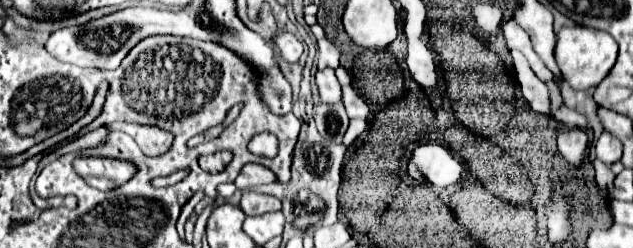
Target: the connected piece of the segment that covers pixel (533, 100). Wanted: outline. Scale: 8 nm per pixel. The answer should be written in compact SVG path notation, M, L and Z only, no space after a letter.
M511 51L513 55L513 65L515 65L515 75L517 75L517 81L521 85L521 91L523 91L523 97L527 99L529 107L541 115L551 115L549 111L549 105L551 105L551 99L549 99L549 89L543 81L537 79L537 75L529 69L527 65L527 59L523 57L523 53L519 51Z

